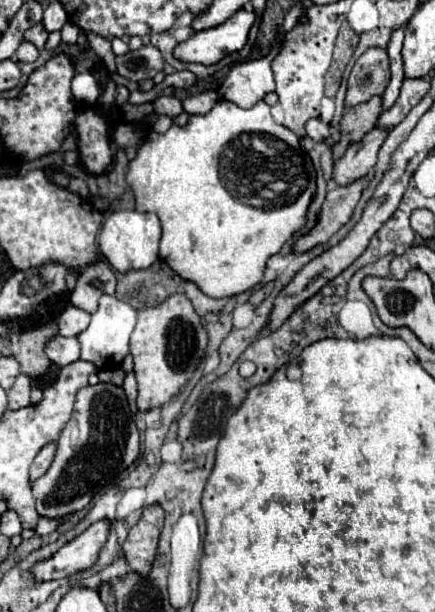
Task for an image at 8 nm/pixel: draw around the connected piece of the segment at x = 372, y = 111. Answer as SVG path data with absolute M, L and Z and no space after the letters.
M372 97L366 103L346 109L346 113L342 117L342 139L340 139L340 143L336 143L332 147L334 159L340 159L346 153L350 143L362 141L362 137L370 129L376 127L380 113L382 113L382 99L380 97Z

